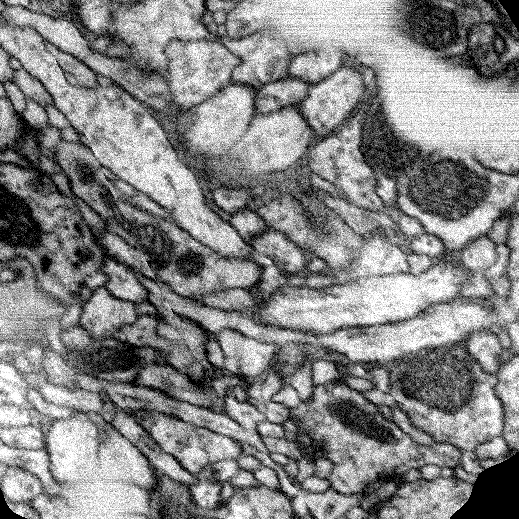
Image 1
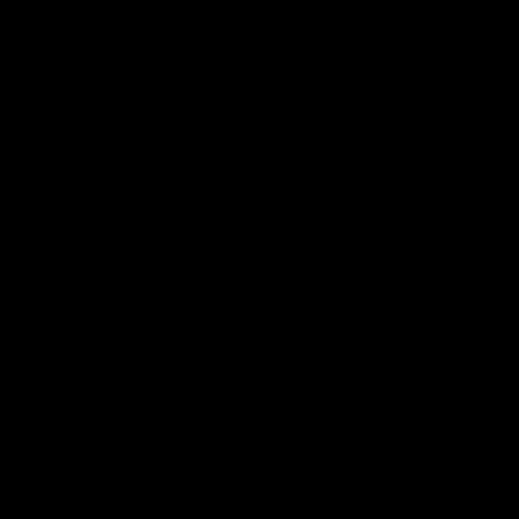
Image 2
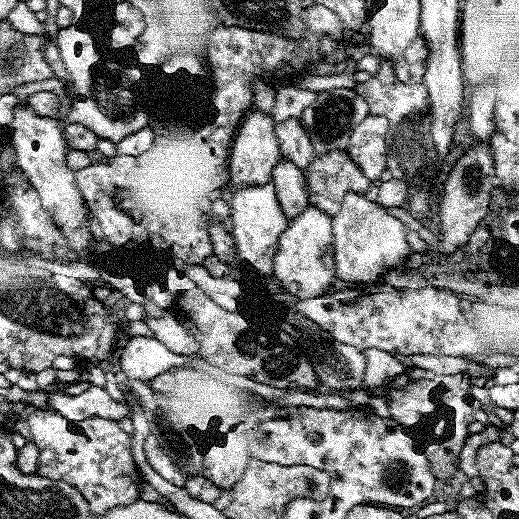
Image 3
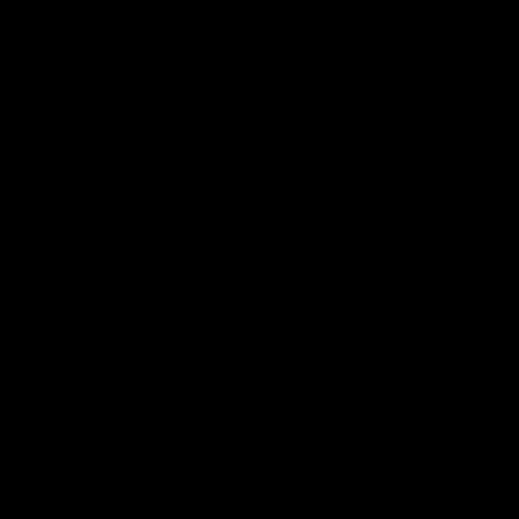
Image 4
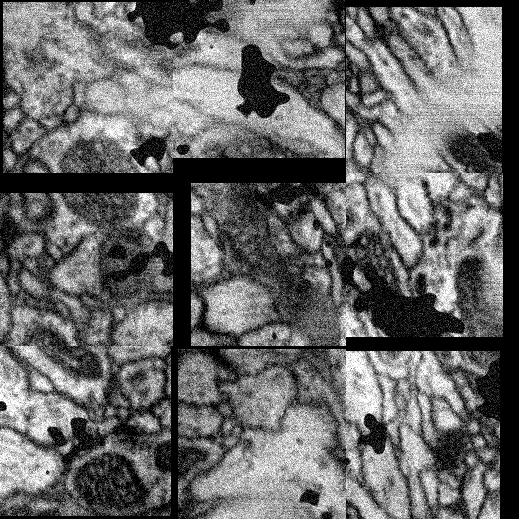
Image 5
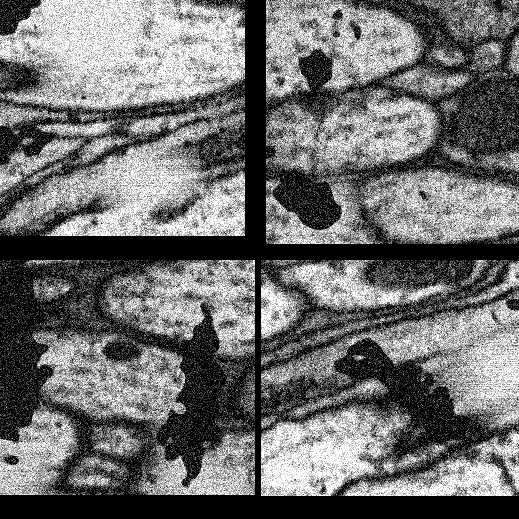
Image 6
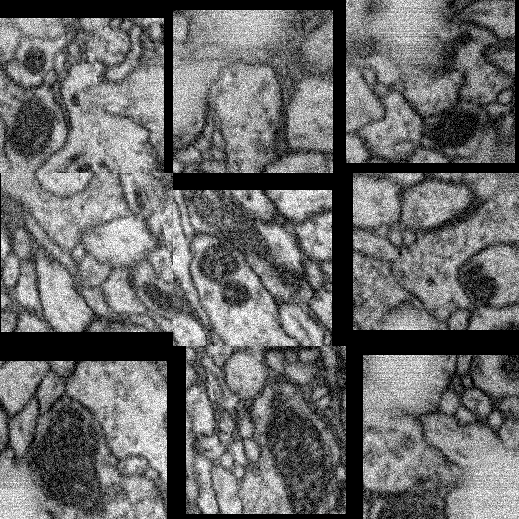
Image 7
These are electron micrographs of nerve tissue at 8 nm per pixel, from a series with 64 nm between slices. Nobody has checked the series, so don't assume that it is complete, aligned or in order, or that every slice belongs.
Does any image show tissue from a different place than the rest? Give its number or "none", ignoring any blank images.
6

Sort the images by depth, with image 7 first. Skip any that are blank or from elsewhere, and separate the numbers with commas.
7, 3, 1, 5

